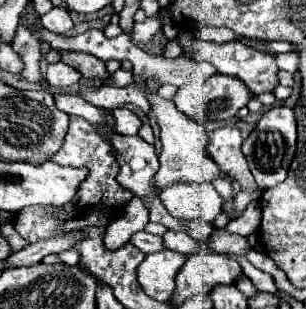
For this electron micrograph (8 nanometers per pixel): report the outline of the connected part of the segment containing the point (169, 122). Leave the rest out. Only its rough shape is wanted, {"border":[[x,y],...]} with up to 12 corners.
{"border":[[150,91],[162,153],[154,177],[170,183],[212,183],[226,177],[208,157],[204,129],[172,101]]}

